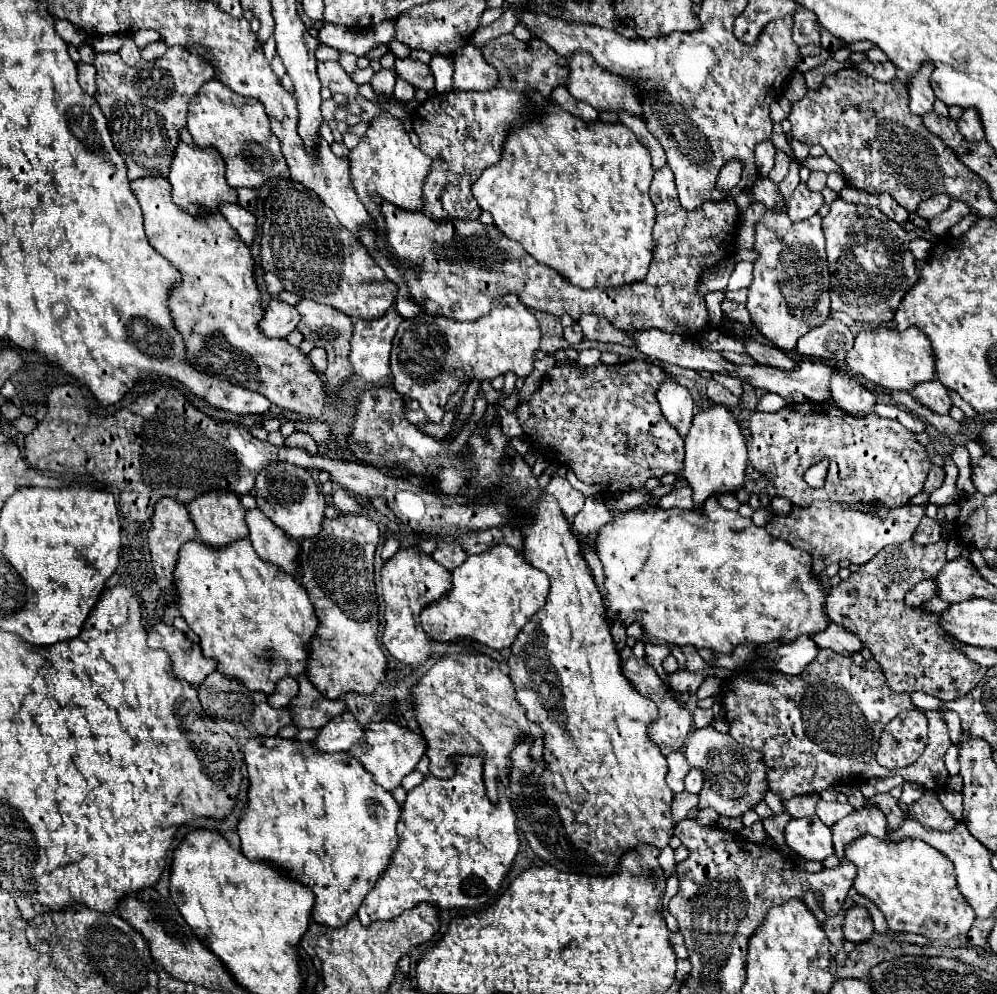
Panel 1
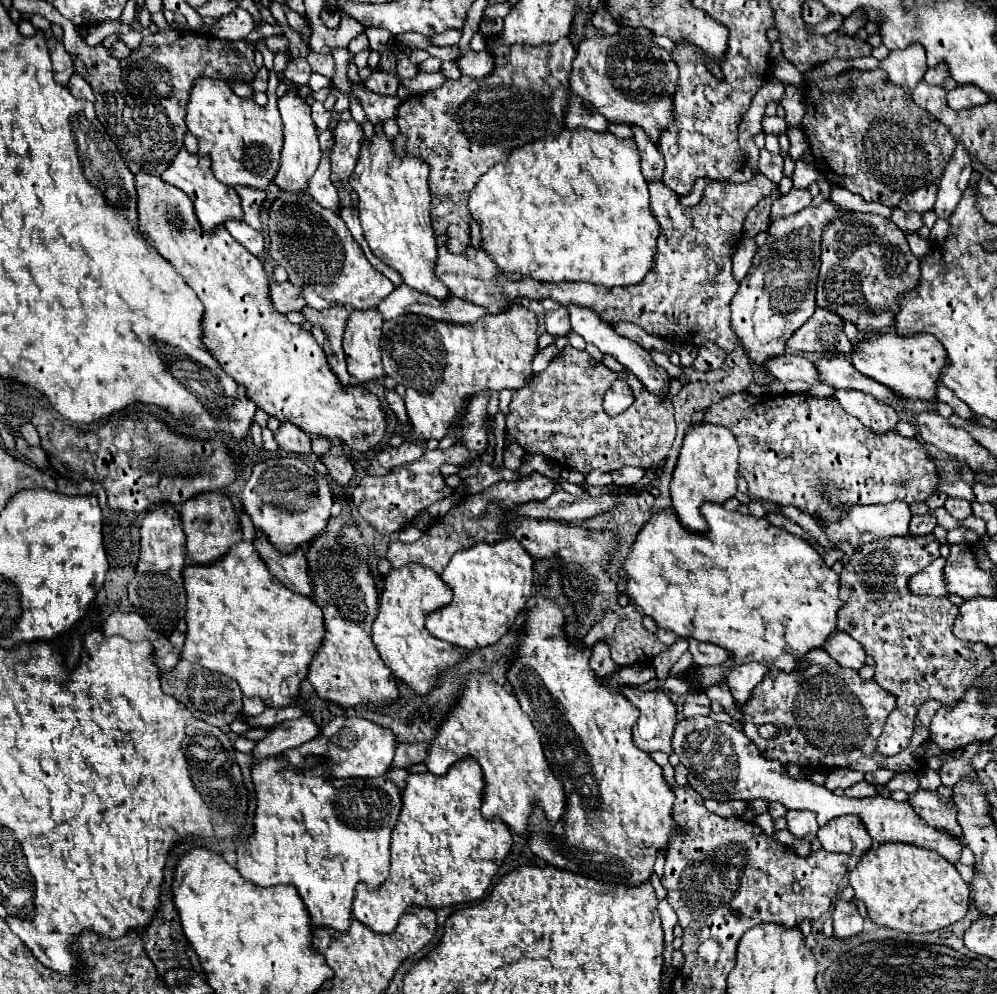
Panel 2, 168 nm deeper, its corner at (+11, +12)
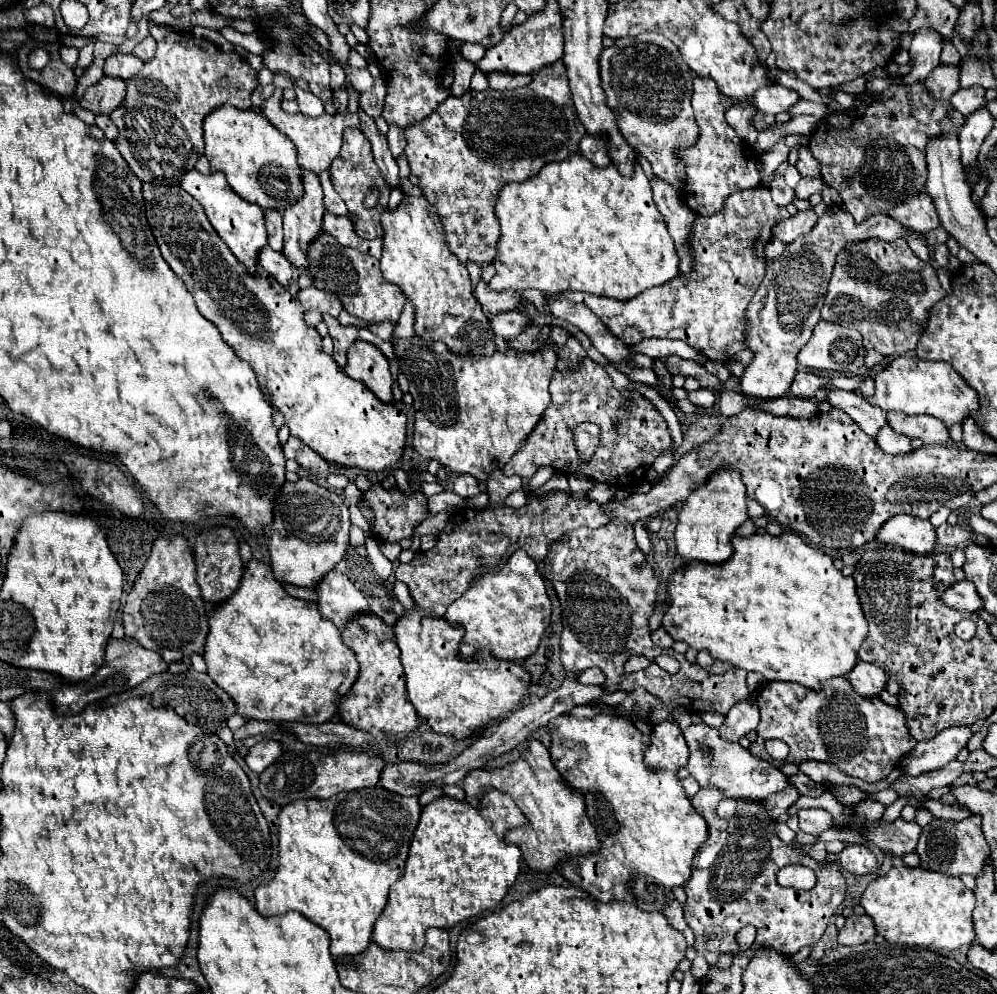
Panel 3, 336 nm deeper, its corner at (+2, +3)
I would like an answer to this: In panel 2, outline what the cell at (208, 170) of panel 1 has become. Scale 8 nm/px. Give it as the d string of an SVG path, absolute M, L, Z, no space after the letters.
M182 148L176 156L176 160L170 164L170 168L160 176L164 182L184 190L188 194L188 198L194 204L196 216L202 224L202 228L206 232L216 230L216 226L224 226L228 220L244 220L242 208L240 208L240 196L234 188L224 186L222 182L218 182L212 174L210 168L210 158L208 156L198 156L198 154L190 154L186 148Z

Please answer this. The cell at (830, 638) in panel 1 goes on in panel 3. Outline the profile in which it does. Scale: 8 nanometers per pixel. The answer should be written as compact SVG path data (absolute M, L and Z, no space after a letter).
M857 661L857 665L849 671L847 679L851 681L853 689L855 689L859 695L873 697L873 695L879 695L879 691L885 687L887 673L885 673L881 667L877 667L875 663Z

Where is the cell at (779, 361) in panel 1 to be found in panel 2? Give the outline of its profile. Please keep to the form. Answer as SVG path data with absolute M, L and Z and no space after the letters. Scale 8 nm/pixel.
M784 354L778 358L772 358L768 362L768 370L772 372L772 376L776 376L776 380L780 382L790 382L790 380L802 380L808 384L816 384L816 366L814 362L810 362L808 358L800 356L800 354Z

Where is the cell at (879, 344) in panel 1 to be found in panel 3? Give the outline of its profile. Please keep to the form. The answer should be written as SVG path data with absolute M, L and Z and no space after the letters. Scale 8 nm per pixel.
M897 357L887 365L887 375L875 375L875 395L869 399L883 411L901 411L905 415L933 415L951 427L975 413L979 407L977 391L973 391L965 379L947 361L923 361L917 357Z

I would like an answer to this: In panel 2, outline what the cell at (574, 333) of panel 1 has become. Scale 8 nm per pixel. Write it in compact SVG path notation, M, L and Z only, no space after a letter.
M560 306L554 312L548 312L545 317L546 332L550 336L566 336L570 332L570 320L568 320L568 310Z

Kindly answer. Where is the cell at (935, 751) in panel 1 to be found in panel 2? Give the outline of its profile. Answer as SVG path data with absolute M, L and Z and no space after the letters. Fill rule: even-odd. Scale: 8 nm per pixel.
M812 650L808 656L812 664L802 672L782 672L770 670L764 680L758 684L742 708L746 714L742 726L744 734L758 746L764 758L780 760L782 764L794 762L802 768L810 766L828 766L828 768L850 768L860 772L874 772L878 768L890 768L896 772L916 772L924 770L920 760L920 748L928 740L928 726L936 710L940 710L940 702L926 702L916 716L916 730L906 750L898 756L884 756L878 752L876 738L882 734L884 722L888 714L894 710L896 698L882 690L874 680L862 680L858 672L844 670L838 666L828 652ZM764 722L776 724L780 728L776 740L762 740L758 736L758 726Z

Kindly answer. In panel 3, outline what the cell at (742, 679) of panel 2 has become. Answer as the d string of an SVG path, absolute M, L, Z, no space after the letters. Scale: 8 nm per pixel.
M751 695L749 699L731 707L731 711L725 715L723 725L719 727L719 735L729 741L739 741L757 725L759 725L759 705L757 697Z

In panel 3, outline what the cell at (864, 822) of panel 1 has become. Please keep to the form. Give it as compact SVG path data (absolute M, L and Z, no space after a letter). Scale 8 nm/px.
M845 843L845 849L839 853L839 865L841 871L863 875L877 869L877 857L869 847L861 843Z

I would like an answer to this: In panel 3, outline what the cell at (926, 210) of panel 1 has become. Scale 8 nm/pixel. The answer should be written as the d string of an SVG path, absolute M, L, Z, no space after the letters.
M927 193L915 195L907 203L899 205L899 207L893 207L893 211L889 211L889 215L895 221L899 221L901 225L911 227L917 233L941 227L939 215L935 211L935 203L933 203L933 199Z

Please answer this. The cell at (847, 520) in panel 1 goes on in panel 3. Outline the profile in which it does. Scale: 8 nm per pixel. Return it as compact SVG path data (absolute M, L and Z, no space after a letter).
M895 515L893 519L889 519L887 523L881 525L881 529L875 533L875 541L877 543L893 543L893 545L899 545L907 551L913 551L913 553L931 553L935 549L935 529L929 521L923 521L923 519L913 519L911 515Z

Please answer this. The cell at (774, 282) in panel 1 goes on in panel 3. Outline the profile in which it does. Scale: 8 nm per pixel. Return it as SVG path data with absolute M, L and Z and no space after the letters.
M829 207L823 213L823 217L819 217L819 221L815 223L815 227L811 231L807 231L805 235L799 235L795 241L787 243L785 251L767 265L767 273L745 311L745 349L749 349L753 353L753 357L741 377L741 393L749 395L749 397L757 397L757 399L773 399L773 397L783 397L789 393L789 387L797 373L797 353L811 339L813 327L821 319L819 309L821 309L823 297L827 293L827 283L831 279L835 257L841 251L841 247L845 247L845 243L871 239L871 237L893 241L893 239L905 237L907 231L909 231L907 227L901 227L901 223L897 223L889 215L871 215L863 223L855 223L853 215L849 215L843 207Z

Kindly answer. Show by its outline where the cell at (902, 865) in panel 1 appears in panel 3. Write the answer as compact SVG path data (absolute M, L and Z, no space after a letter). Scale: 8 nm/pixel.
M891 867L885 875L873 879L865 893L861 895L861 907L873 919L875 929L891 944L901 945L913 949L957 949L965 945L973 945L975 931L973 931L973 907L975 895L971 889L963 885L959 877L951 877L939 871L931 871L925 867Z

